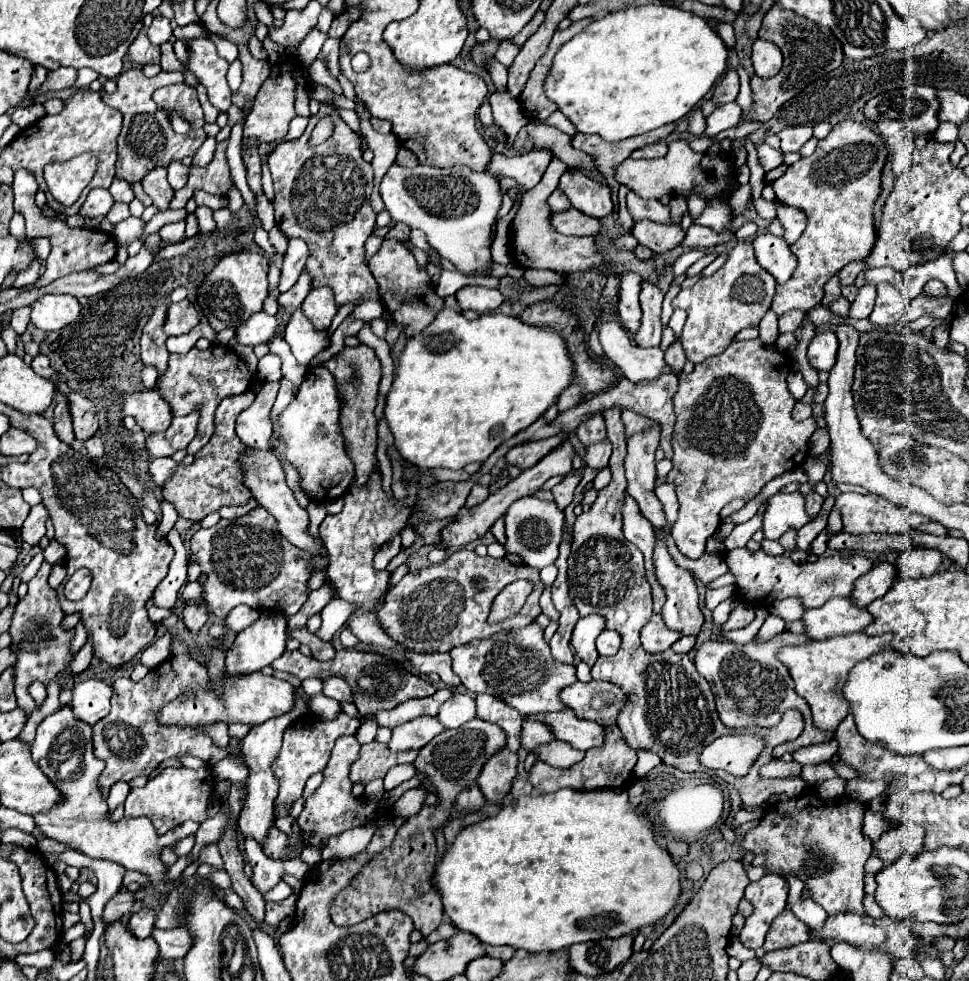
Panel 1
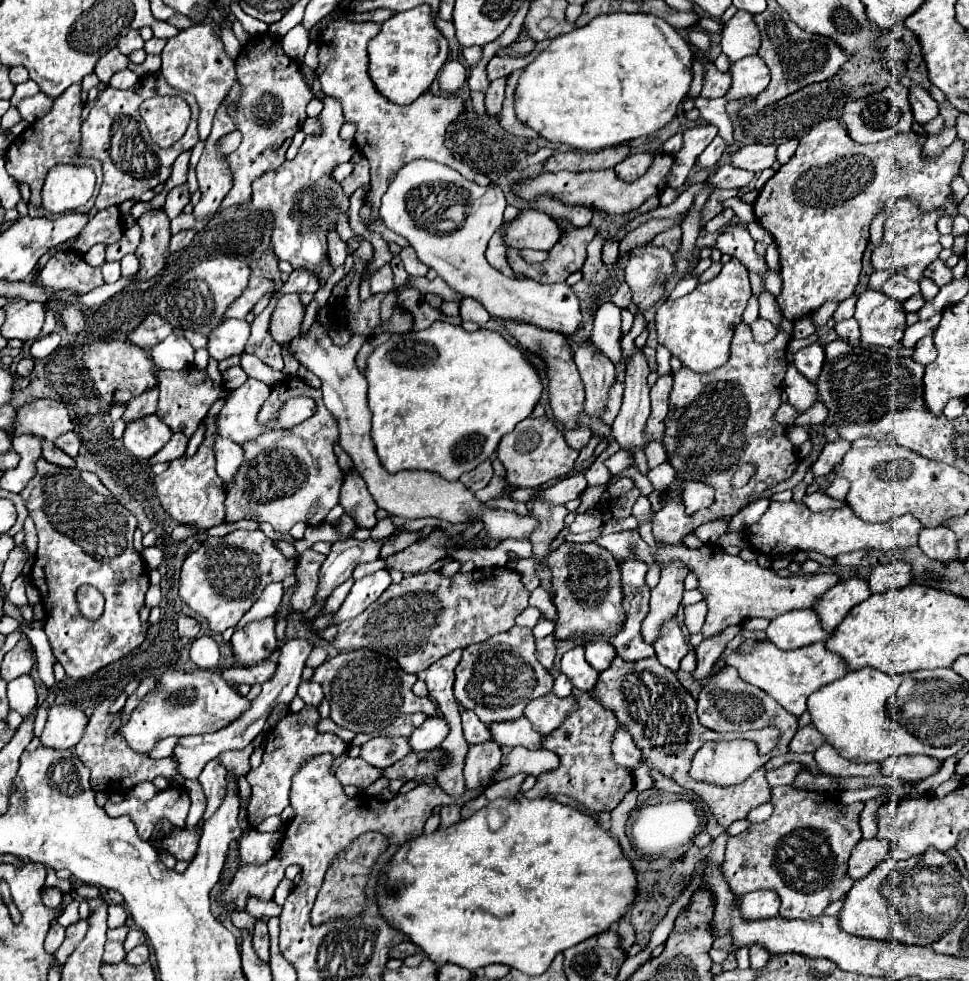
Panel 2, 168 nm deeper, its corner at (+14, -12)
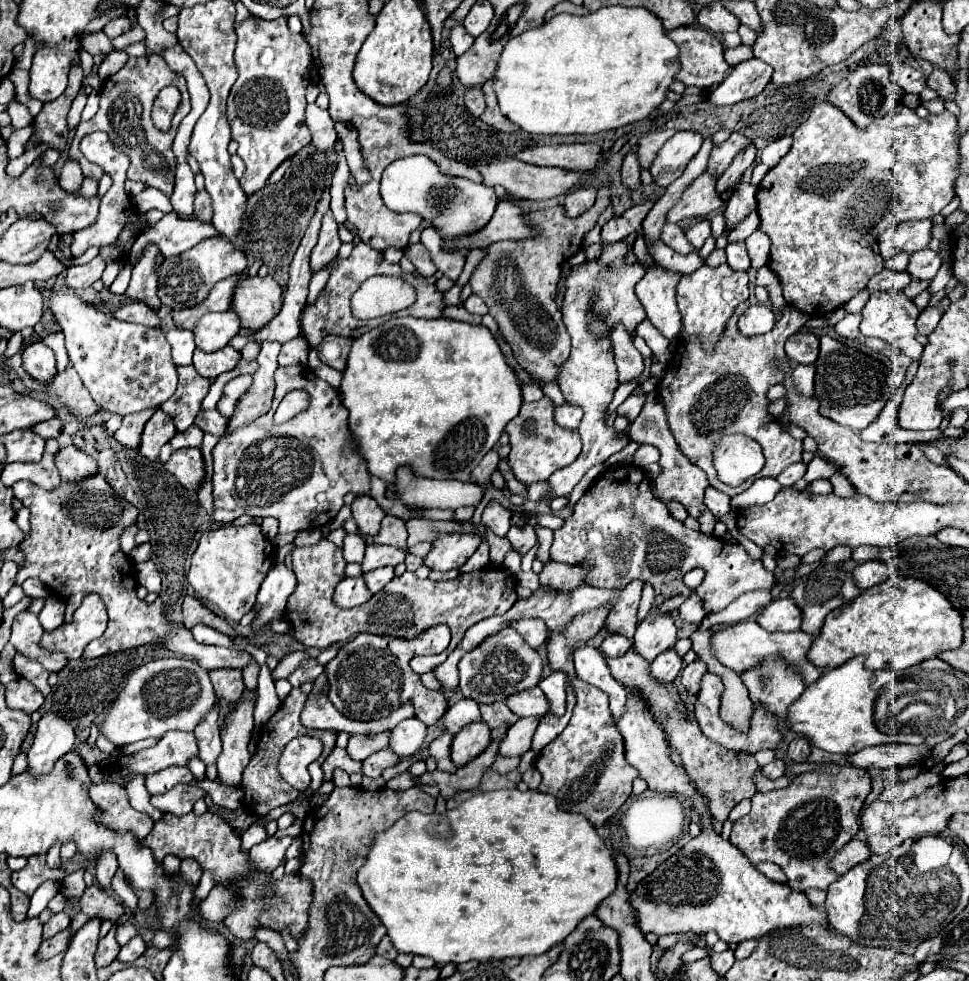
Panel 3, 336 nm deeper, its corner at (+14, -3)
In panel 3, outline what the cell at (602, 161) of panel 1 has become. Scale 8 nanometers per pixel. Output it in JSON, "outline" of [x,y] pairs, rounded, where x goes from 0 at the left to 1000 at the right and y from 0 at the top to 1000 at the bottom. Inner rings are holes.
{"outline":[[[614,146],[562,148],[562,150],[540,152],[531,160],[546,168],[577,170],[577,172],[585,172],[585,174],[608,174],[614,170],[614,166],[618,162],[618,150]]]}

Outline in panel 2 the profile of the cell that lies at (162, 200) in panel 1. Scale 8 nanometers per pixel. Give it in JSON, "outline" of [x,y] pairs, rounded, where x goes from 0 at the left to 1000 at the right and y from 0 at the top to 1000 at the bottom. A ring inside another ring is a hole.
{"outline":[[[156,212],[141,224],[148,243],[141,253],[141,261],[146,261],[146,275],[143,283],[156,283],[160,281],[172,263],[172,251],[174,251],[174,222],[170,220],[170,214]]]}

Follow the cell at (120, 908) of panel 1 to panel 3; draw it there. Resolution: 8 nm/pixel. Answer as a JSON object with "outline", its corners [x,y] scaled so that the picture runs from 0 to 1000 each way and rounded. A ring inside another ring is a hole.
{"outline":[[[67,947],[67,949],[59,951],[57,955],[44,959],[42,965],[40,965],[40,969],[38,969],[38,978],[53,978],[53,976],[57,976],[59,971],[67,969],[69,959],[71,959],[71,947]]]}

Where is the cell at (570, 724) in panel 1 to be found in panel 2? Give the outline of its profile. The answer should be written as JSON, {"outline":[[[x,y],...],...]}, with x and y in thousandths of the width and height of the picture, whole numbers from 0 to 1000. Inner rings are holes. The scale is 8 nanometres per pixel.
{"outline":[[[536,732],[536,734],[527,734],[527,736],[515,736],[515,738],[507,738],[507,748],[509,754],[515,760],[542,760],[548,765],[556,765],[560,762],[560,748],[550,744],[546,734]]]}

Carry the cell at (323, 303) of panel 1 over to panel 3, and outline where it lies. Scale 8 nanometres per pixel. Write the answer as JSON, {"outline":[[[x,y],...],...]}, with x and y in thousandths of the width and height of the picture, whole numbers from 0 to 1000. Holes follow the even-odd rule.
{"outline":[[[255,278],[243,291],[238,317],[249,325],[251,335],[271,335],[290,315],[290,293],[280,282],[257,282]]]}

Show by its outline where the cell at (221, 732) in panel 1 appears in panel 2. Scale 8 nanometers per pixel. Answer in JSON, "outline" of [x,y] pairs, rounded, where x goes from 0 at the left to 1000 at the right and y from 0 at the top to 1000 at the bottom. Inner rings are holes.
{"outline":[[[170,752],[170,754],[164,756],[162,762],[158,762],[154,769],[160,771],[160,773],[176,771],[176,769],[179,769],[179,762],[183,762],[183,758],[185,758],[185,752]]]}

